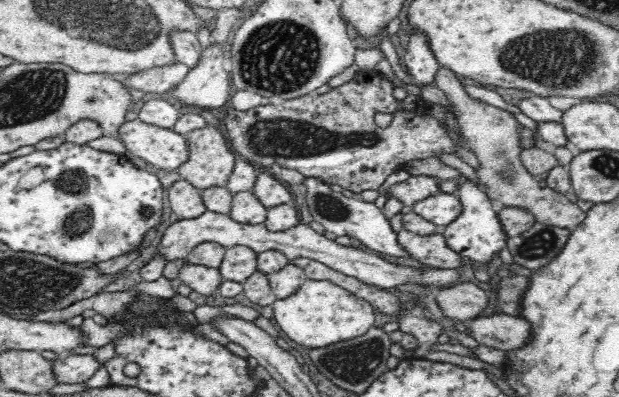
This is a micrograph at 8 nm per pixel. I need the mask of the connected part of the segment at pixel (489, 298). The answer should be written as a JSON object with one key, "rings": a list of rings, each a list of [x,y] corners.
{"rings":[[[464,281],[441,290],[436,302],[444,317],[450,317],[451,321],[477,318],[486,307],[495,304],[493,293],[483,290],[473,282]]]}

